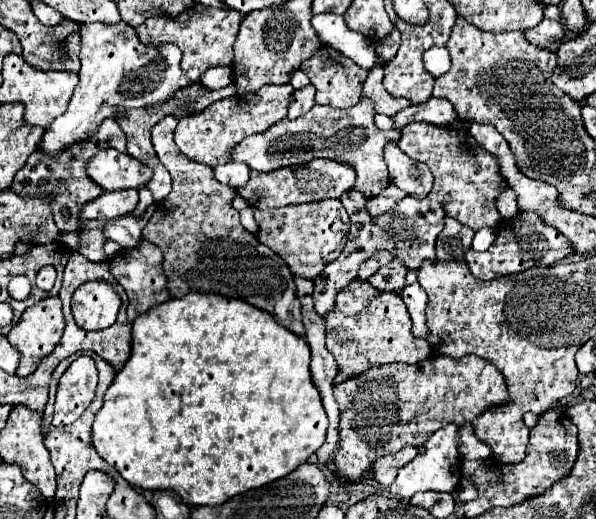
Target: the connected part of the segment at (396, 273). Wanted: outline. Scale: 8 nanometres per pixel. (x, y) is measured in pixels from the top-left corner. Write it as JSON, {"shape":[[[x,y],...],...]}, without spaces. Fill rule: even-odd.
{"shape":[[[393,258],[391,266],[385,266],[383,270],[379,270],[369,278],[369,284],[379,292],[399,294],[405,286],[405,274],[407,274],[407,268],[397,258]]]}

